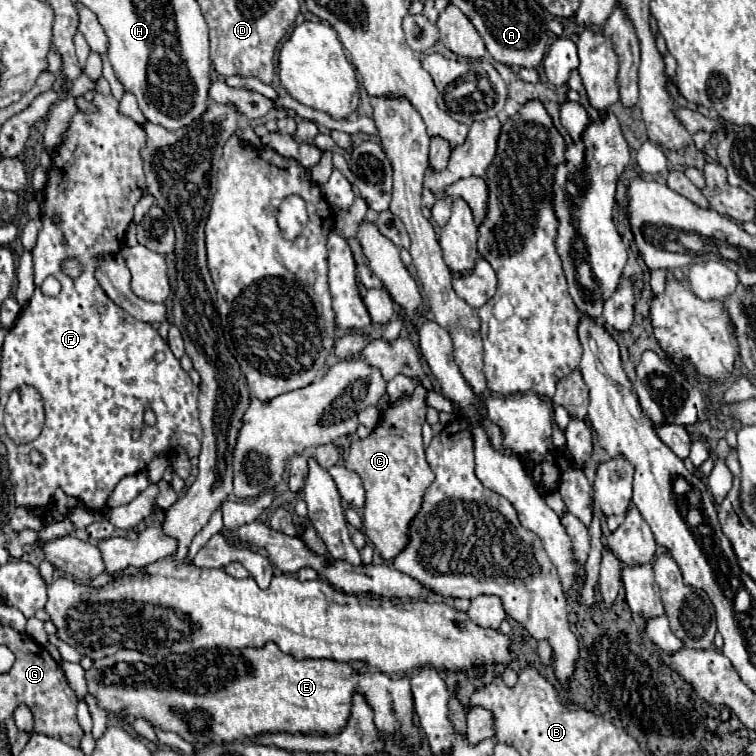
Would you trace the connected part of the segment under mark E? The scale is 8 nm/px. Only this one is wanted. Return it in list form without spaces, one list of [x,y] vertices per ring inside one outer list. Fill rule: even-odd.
[[[273,641],[263,647],[243,647],[243,649],[199,649],[187,651],[181,655],[167,655],[163,659],[155,659],[141,651],[117,651],[105,659],[93,661],[91,669],[85,671],[85,681],[89,693],[97,699],[97,705],[115,717],[133,723],[143,717],[153,727],[163,731],[173,731],[181,735],[189,743],[231,743],[245,741],[259,733],[325,733],[335,735],[339,727],[347,723],[347,711],[351,709],[351,691],[355,687],[363,687],[367,691],[367,703],[375,707],[375,725],[383,733],[395,733],[405,739],[407,745],[419,745],[421,735],[413,727],[413,697],[409,679],[391,679],[385,673],[363,673],[351,675],[351,665],[333,661],[333,659],[293,659],[283,653]],[[193,711],[203,711],[209,719],[205,731],[193,731],[187,723],[187,715]]]

